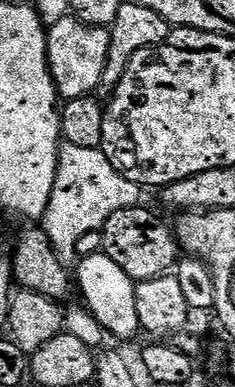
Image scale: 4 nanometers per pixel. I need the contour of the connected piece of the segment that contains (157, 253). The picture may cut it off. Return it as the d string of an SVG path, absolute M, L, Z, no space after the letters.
M133 207L118 211L102 230L102 251L137 283L165 276L177 264L182 253L173 226L163 225L150 210L144 208Z

